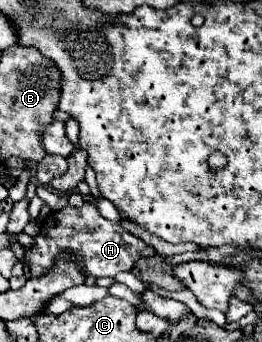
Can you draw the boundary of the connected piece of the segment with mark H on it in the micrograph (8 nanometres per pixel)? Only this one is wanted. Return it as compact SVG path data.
M86 201L82 205L82 209L70 207L70 211L72 213L66 213L66 209L64 209L58 213L58 217L52 215L46 221L48 229L42 229L42 233L36 237L36 247L26 249L28 259L30 259L28 267L30 267L32 277L42 277L44 273L48 273L48 269L54 265L54 259L62 251L62 247L70 247L76 253L80 265L88 271L88 275L94 275L94 277L114 277L120 271L132 271L136 259L156 255L154 247L150 247L142 239L130 235L116 223L104 219L100 215L100 211L96 209L96 205Z

